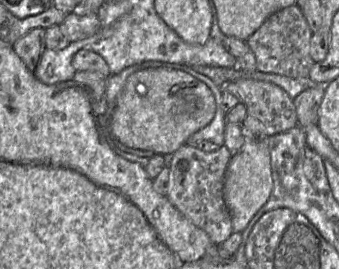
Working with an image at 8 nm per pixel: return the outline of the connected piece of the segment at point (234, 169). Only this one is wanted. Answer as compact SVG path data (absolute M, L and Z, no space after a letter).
M245 133L244 144L232 154L224 178L223 196L231 216L233 232L241 233L267 202L273 188L270 152L266 142L251 139Z

